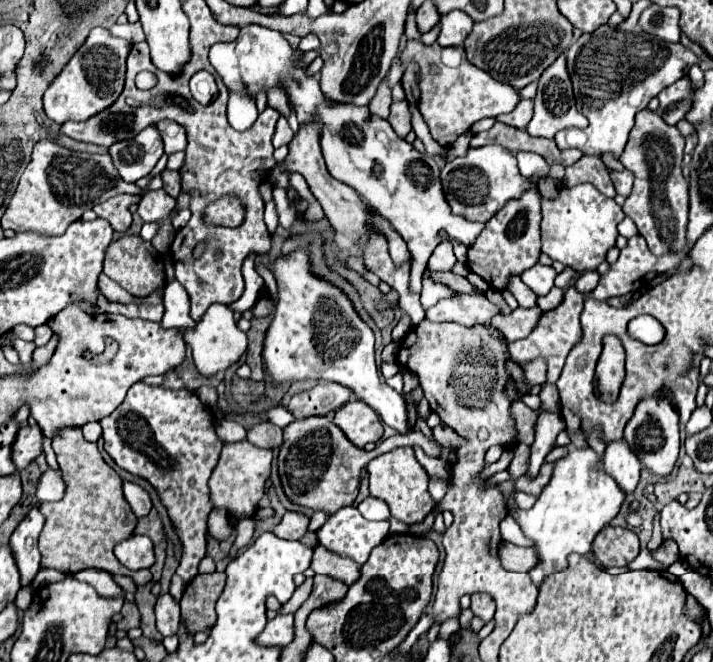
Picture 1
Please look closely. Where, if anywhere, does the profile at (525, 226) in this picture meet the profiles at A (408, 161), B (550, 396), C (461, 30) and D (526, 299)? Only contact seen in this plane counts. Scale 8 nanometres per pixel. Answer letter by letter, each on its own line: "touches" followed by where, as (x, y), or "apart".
A: touches (478, 235)
B: apart
C: apart
D: touches (509, 277)

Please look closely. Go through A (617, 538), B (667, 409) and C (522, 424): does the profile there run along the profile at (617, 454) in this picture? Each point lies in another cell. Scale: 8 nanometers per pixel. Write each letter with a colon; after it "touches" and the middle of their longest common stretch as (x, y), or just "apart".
A: apart
B: touches (633, 453)
C: apart

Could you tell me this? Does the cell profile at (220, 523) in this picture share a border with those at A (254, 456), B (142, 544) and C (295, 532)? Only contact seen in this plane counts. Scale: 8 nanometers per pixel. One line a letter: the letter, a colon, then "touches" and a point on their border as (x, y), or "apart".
A: touches (224, 510)
B: apart
C: apart

